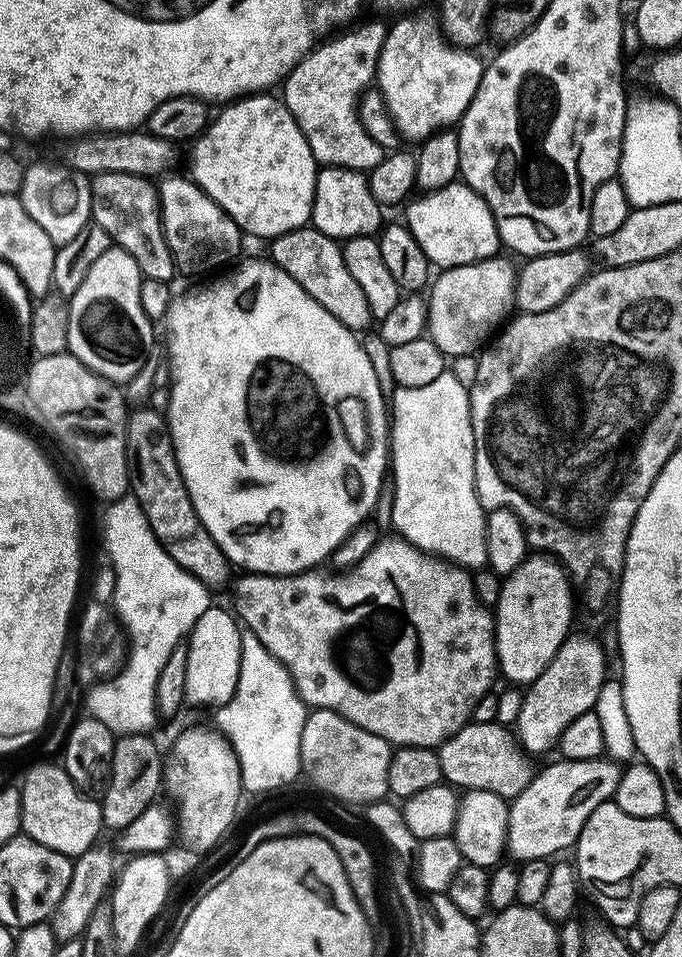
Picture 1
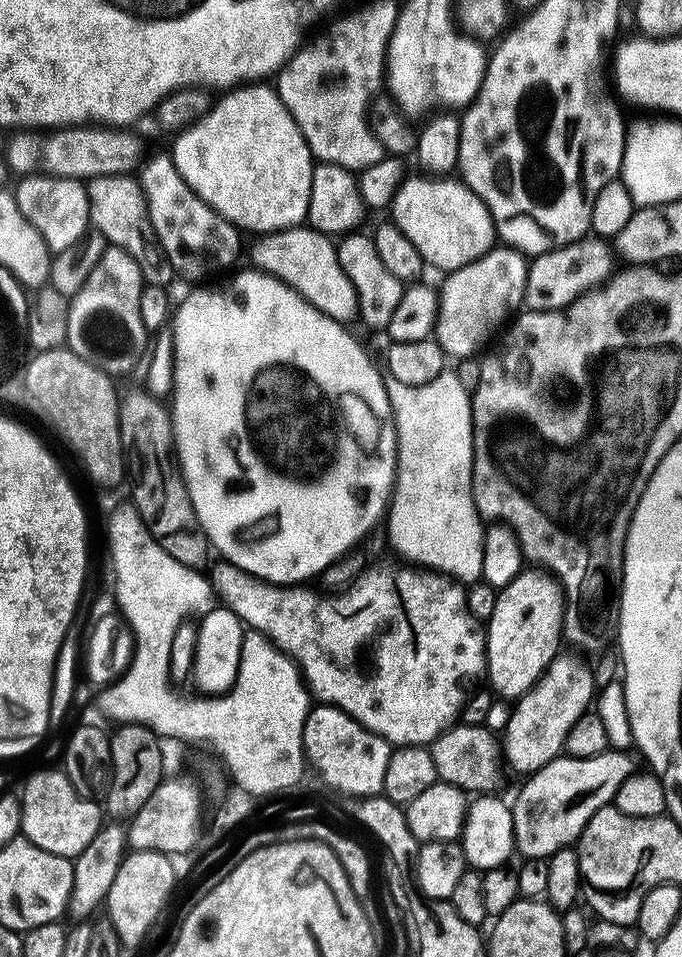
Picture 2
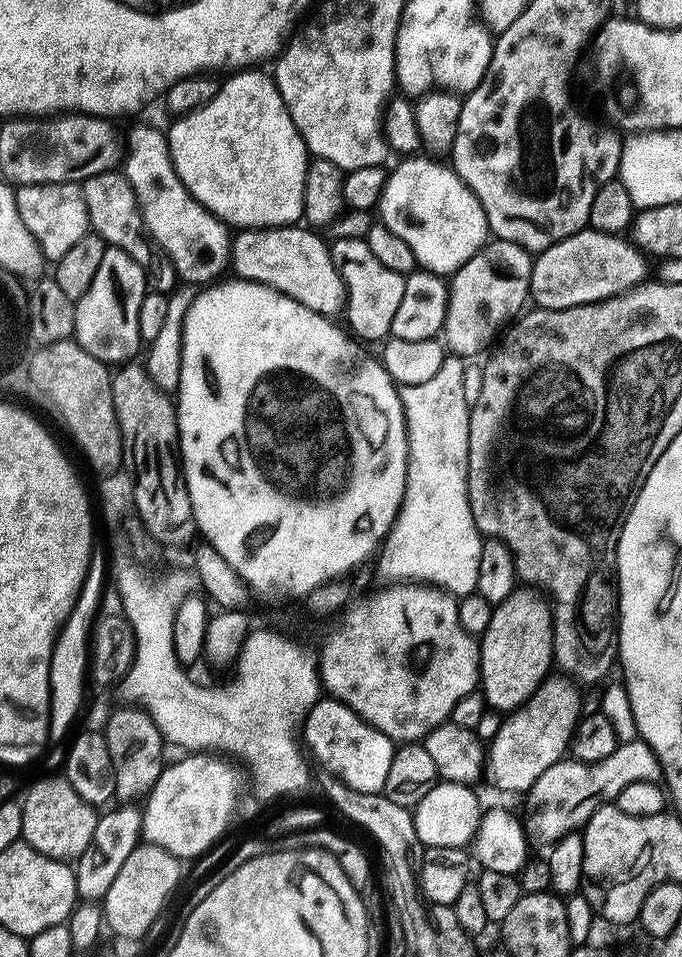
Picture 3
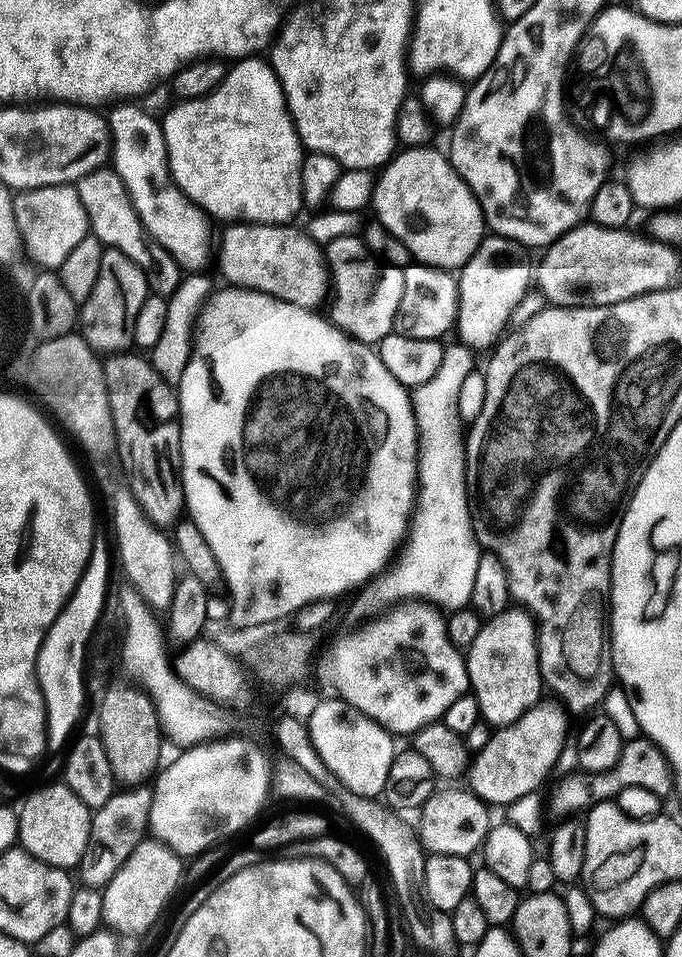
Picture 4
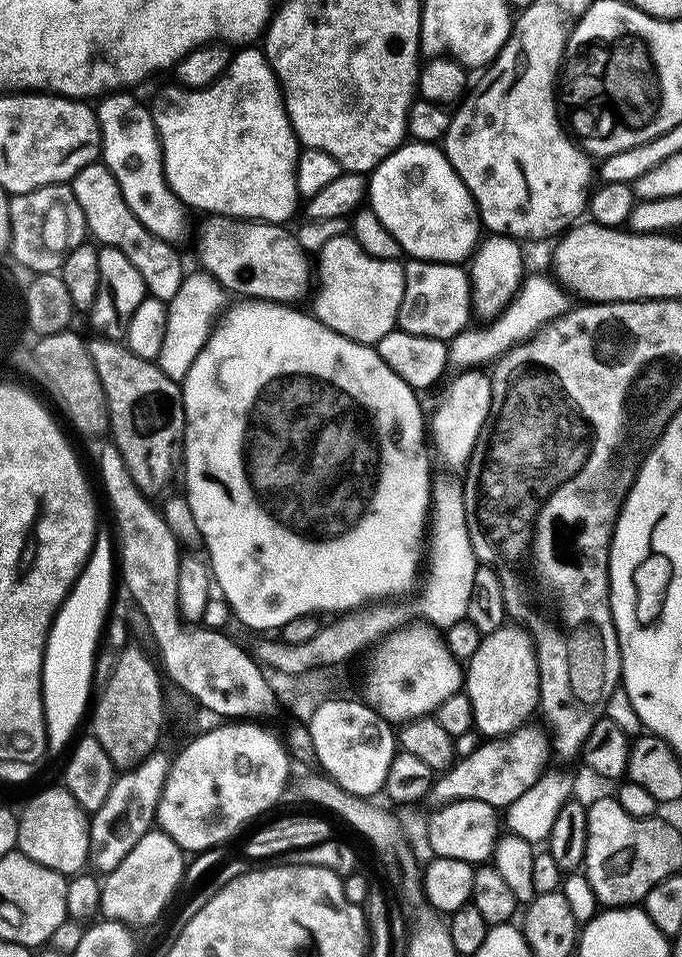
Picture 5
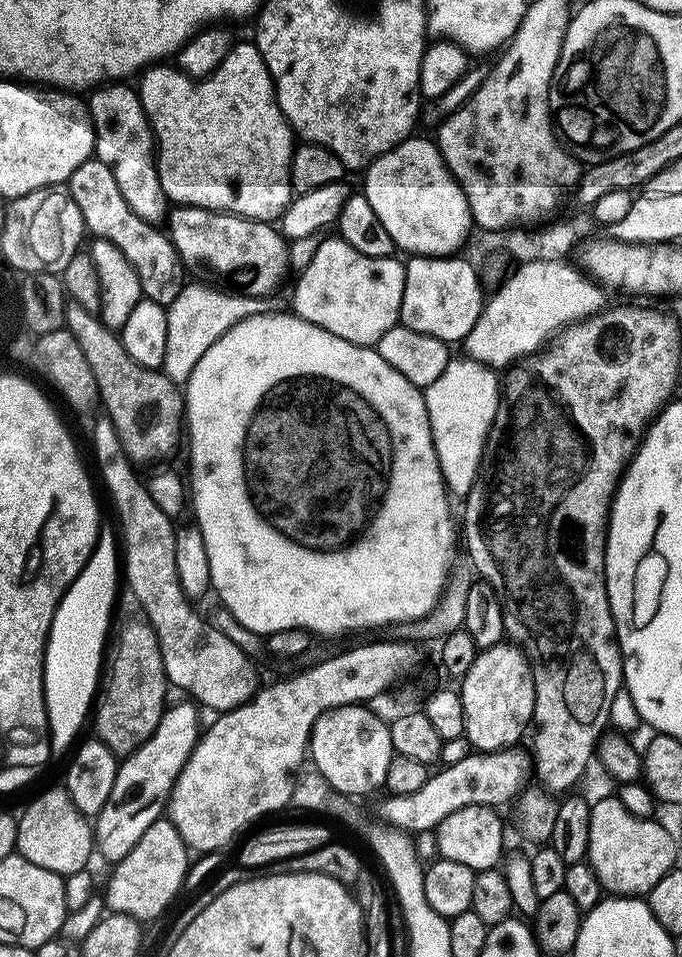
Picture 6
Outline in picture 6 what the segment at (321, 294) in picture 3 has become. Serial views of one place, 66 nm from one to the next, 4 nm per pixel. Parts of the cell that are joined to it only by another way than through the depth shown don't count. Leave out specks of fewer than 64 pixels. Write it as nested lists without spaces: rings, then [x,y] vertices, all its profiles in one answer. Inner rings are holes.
[[[191,206],[173,207],[171,220],[172,244],[178,250],[181,260],[189,265],[199,260],[209,264],[218,275],[225,276],[233,284],[233,289],[245,296],[271,297],[276,292],[275,288],[288,276],[290,244],[279,227],[271,223]]]

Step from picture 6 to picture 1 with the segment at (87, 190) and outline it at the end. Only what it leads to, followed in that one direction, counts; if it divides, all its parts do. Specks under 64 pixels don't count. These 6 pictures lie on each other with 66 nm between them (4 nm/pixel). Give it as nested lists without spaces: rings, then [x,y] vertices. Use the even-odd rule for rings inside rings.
[[[97,172],[91,177],[92,186],[92,220],[106,234],[110,234],[113,245],[117,248],[125,248],[138,262],[141,273],[147,278],[158,278],[168,280],[178,272],[176,263],[172,260],[172,255],[168,249],[168,243],[164,237],[164,223],[160,221],[160,198],[158,188],[151,179],[134,174],[122,174],[121,172]]]

